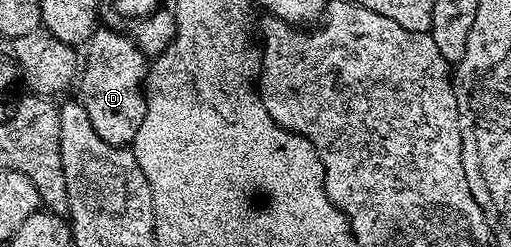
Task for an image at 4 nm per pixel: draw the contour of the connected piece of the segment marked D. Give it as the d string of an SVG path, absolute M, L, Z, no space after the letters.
M107 26L97 27L92 39L86 45L88 57L83 57L82 71L78 76L80 96L78 102L86 110L90 118L90 126L94 126L98 138L115 148L131 145L138 134L138 126L142 126L142 118L146 118L146 85L148 82L149 57L138 50L138 46L123 32L116 32Z

